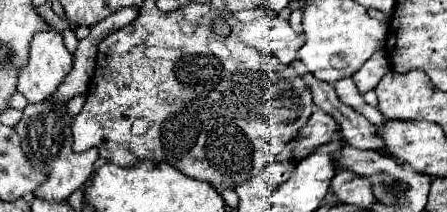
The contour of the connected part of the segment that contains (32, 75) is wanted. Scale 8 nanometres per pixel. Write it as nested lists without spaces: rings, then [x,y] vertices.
[[[51,28],[45,32],[37,32],[31,40],[29,48],[29,60],[25,68],[19,72],[19,82],[17,90],[29,100],[29,102],[41,102],[47,96],[51,96],[59,84],[65,80],[65,76],[73,70],[73,55],[66,49],[63,44],[63,32]]]

